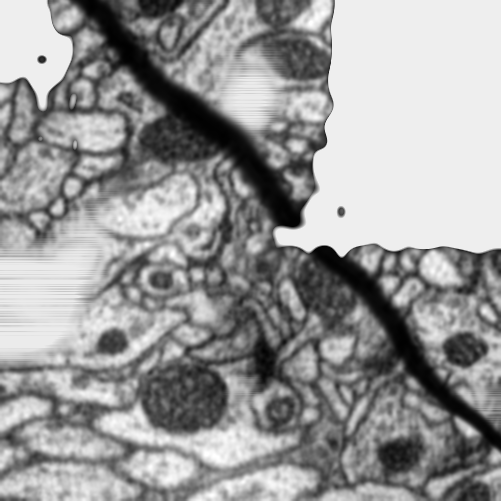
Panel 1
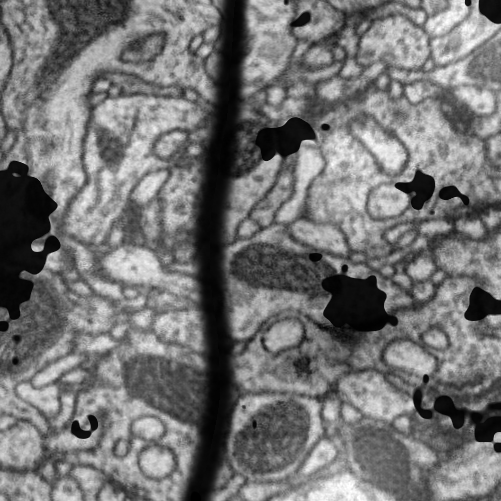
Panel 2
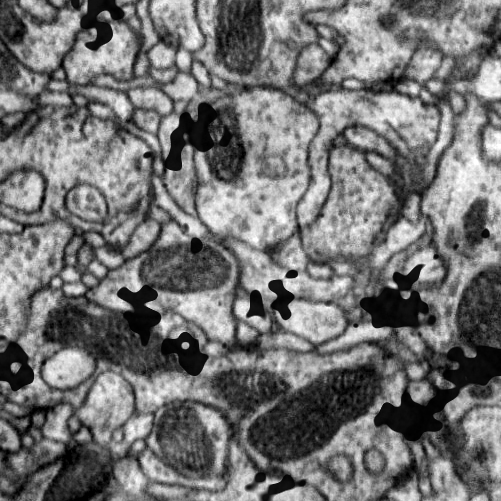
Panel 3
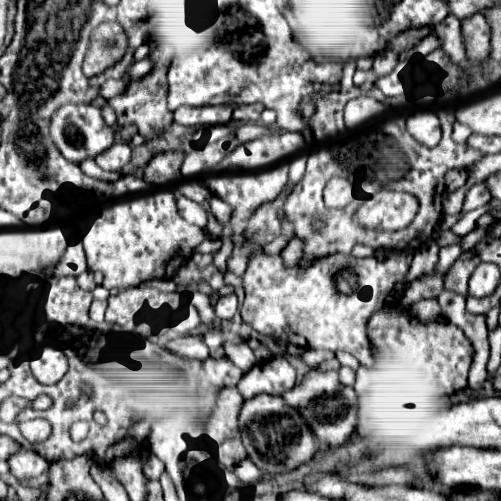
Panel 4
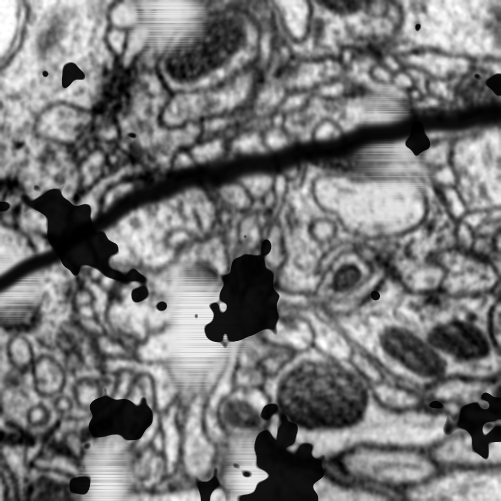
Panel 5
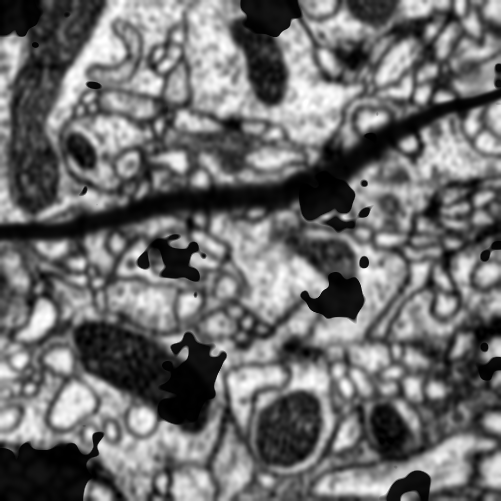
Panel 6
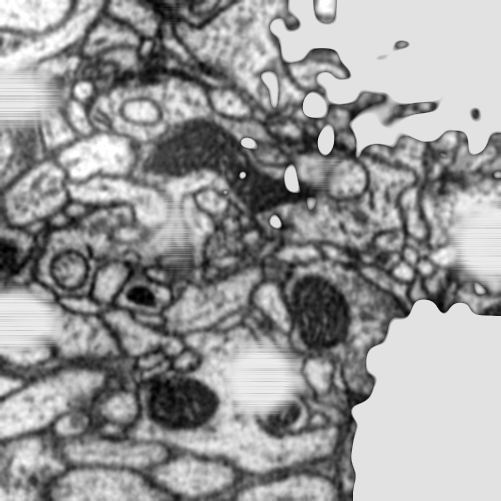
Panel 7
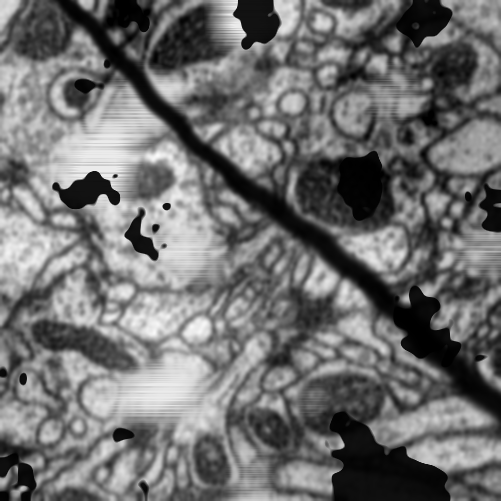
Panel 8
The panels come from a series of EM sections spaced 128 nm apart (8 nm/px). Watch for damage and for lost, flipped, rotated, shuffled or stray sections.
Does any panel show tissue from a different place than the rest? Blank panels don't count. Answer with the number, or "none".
none

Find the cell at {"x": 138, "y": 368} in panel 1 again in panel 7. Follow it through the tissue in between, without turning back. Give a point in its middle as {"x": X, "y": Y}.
{"x": 147, "y": 362}

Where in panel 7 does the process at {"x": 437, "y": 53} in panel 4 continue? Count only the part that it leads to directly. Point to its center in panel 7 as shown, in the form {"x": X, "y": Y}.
{"x": 53, "y": 79}

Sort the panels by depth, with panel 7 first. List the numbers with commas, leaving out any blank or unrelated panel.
7, 1, 5, 8, 4, 6, 2, 3

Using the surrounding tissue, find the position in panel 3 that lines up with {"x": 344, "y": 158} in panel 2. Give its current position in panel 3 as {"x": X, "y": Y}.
{"x": 133, "y": 161}

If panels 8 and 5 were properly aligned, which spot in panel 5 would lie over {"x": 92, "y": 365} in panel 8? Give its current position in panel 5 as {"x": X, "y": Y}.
{"x": 78, "y": 358}

